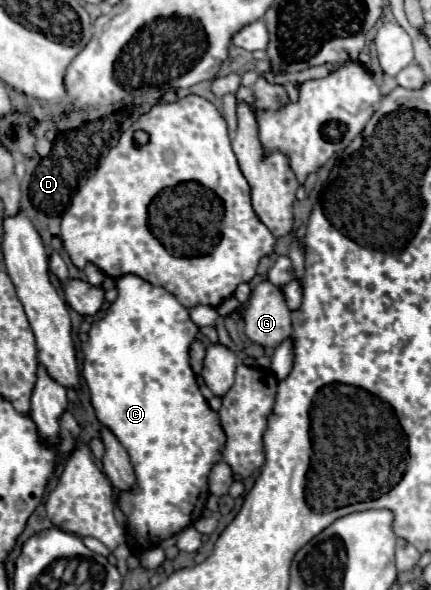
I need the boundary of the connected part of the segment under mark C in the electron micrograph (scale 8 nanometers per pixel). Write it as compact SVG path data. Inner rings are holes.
M126 274L126 276L118 278L116 286L118 286L118 298L108 306L104 318L92 324L92 328L88 332L88 342L82 344L82 354L84 354L82 376L84 376L86 384L88 384L90 400L92 400L92 406L94 406L94 412L96 412L98 420L104 426L108 426L114 432L114 436L120 440L120 444L128 450L128 456L130 456L130 462L132 462L132 468L134 468L136 484L130 490L120 492L118 506L120 506L120 510L128 518L128 524L126 524L128 546L130 546L130 550L134 554L138 554L138 552L148 550L154 544L158 544L158 542L174 536L174 534L178 534L180 530L184 530L186 526L192 526L198 520L198 516L202 514L202 510L206 506L206 500L208 500L208 474L210 474L212 466L222 460L220 458L220 446L224 446L224 430L220 430L220 416L218 416L218 412L212 410L210 404L208 404L208 400L200 394L198 384L196 384L196 376L194 376L194 372L190 368L188 350L190 350L190 344L194 342L194 338L198 334L198 326L190 320L188 310L168 290L164 290L160 286L152 286L150 282L144 282L142 278L138 278L134 274Z

